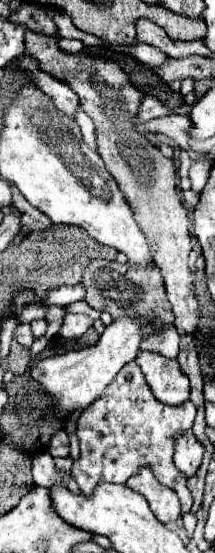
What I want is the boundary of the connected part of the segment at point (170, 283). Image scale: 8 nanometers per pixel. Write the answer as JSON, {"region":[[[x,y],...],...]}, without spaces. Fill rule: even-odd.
{"region":[[[25,34],[25,54],[39,62],[39,68],[65,82],[77,96],[81,108],[97,126],[99,156],[119,184],[125,200],[135,212],[139,228],[143,228],[153,250],[153,264],[161,270],[167,300],[173,304],[175,328],[181,336],[199,330],[199,304],[193,292],[193,276],[189,270],[189,216],[177,194],[177,170],[173,160],[165,158],[149,140],[135,132],[135,114],[141,104],[141,92],[129,82],[129,76],[115,64],[85,54],[67,54],[57,48],[57,38],[43,34]]]}

